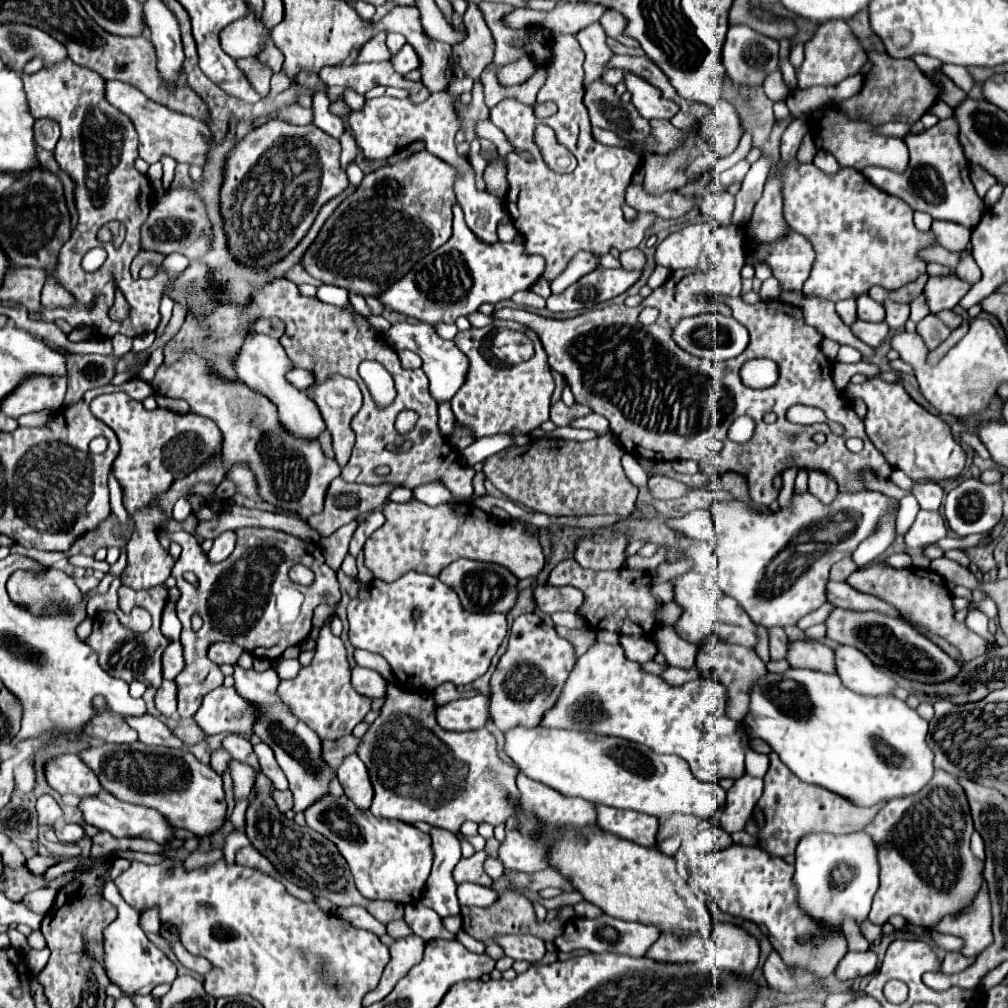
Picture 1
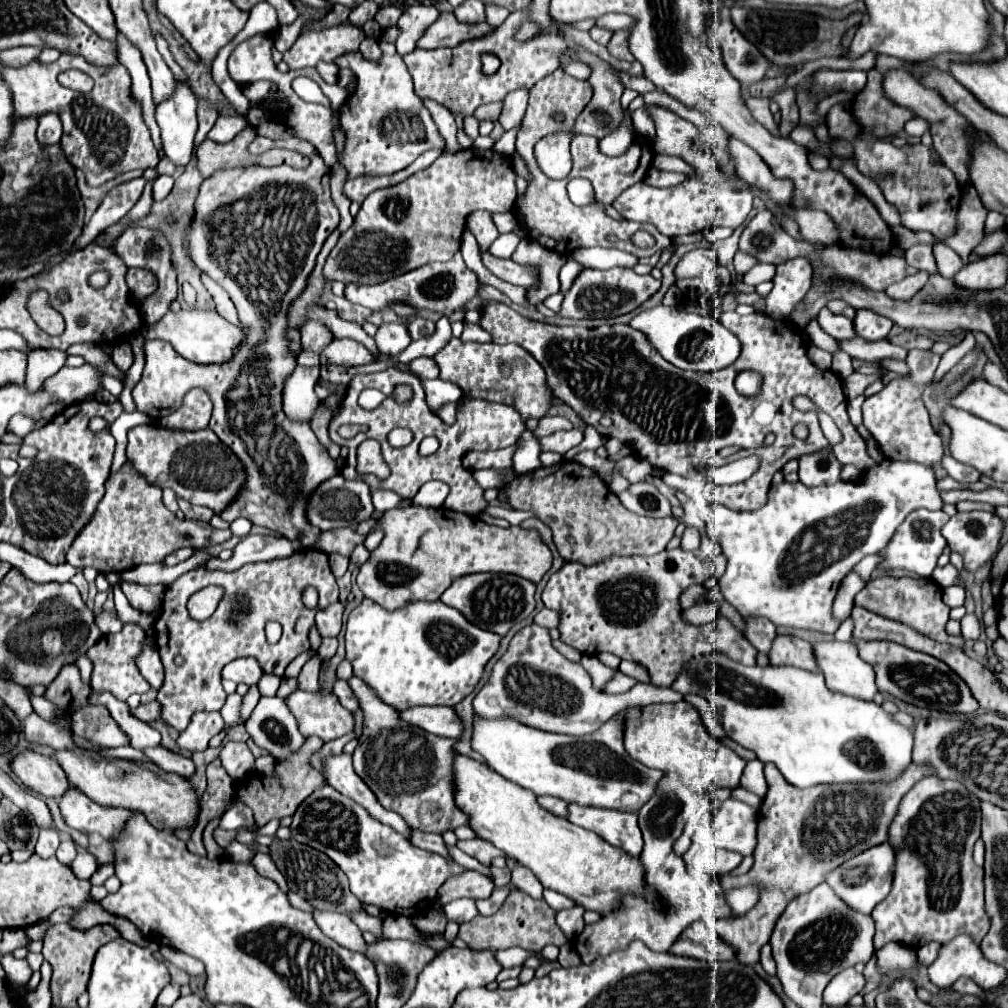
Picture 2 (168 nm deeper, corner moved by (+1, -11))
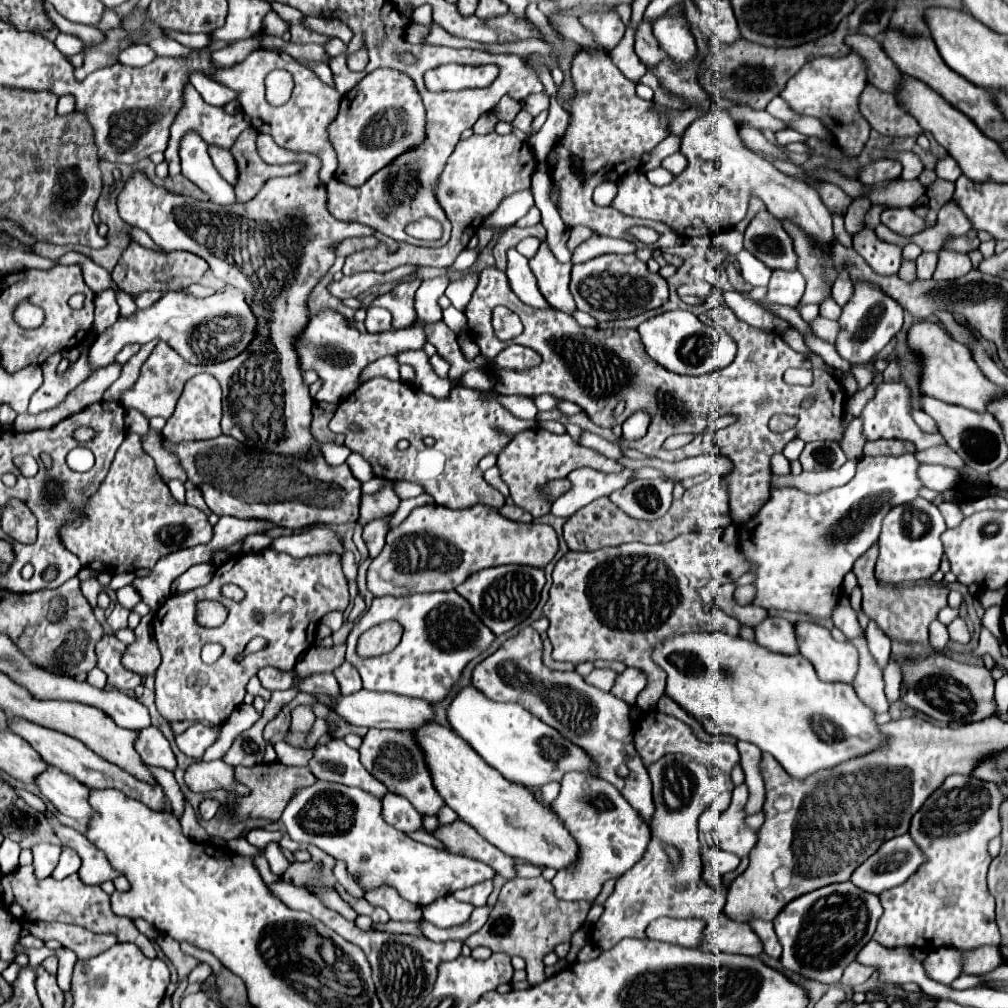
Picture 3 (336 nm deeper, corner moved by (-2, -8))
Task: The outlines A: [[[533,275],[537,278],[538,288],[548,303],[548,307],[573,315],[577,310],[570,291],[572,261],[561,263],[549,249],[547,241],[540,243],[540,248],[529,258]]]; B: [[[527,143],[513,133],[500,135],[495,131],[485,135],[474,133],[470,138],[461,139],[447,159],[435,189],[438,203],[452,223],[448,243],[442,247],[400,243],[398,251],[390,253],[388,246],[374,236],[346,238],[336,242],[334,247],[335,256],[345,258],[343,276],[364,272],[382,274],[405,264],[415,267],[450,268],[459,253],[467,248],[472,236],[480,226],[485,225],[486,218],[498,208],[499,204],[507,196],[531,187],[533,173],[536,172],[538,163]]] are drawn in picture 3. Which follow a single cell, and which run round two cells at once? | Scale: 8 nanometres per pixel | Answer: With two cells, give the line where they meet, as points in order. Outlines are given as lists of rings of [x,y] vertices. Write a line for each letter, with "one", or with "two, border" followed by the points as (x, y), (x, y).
A: one
B: two, border (380, 241), (376, 247), (354, 251), (345, 259)

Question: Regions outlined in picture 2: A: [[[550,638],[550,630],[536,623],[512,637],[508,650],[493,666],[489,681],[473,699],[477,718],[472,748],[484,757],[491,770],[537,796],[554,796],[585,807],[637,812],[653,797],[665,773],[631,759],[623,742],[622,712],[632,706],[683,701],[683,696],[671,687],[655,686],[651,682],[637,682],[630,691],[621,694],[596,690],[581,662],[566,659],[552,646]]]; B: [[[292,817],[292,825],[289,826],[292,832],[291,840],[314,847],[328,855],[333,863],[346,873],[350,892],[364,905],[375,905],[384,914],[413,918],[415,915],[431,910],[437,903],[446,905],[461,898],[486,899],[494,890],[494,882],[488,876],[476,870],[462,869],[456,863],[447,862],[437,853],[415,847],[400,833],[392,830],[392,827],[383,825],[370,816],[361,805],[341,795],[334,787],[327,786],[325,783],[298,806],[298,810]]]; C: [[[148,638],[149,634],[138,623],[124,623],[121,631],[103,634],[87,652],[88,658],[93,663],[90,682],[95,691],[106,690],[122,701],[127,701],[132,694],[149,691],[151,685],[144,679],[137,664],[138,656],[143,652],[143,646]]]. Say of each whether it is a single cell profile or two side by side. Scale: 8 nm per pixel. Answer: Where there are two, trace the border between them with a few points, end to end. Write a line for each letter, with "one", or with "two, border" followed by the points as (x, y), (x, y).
A: two, border (621, 714), (613, 715), (595, 730), (581, 735), (550, 732), (507, 717), (477, 716)
B: two, border (462, 869), (459, 873), (450, 876), (439, 887), (436, 900), (438, 902)
C: one

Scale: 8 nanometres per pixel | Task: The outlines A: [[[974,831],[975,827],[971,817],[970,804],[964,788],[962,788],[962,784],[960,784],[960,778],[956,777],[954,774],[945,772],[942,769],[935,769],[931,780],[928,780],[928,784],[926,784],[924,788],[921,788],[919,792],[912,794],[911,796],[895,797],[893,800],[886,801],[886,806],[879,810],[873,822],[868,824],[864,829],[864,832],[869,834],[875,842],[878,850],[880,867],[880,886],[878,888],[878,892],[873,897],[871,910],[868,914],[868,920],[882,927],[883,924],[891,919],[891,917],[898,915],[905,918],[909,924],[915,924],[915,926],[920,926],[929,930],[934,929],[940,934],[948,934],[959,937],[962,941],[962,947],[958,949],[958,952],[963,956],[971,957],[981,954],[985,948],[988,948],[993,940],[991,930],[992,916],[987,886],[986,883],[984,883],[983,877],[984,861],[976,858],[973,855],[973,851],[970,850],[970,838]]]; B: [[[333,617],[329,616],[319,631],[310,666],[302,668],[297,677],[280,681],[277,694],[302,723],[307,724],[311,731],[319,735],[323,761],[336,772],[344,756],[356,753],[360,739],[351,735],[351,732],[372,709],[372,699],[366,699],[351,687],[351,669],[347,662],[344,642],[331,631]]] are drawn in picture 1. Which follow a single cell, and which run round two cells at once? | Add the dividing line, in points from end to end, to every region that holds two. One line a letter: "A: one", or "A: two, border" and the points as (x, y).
A: two, border (983, 882), (976, 896), (967, 907), (954, 914), (946, 915), (934, 928)
B: two, border (350, 735), (345, 734), (335, 739), (321, 739)

